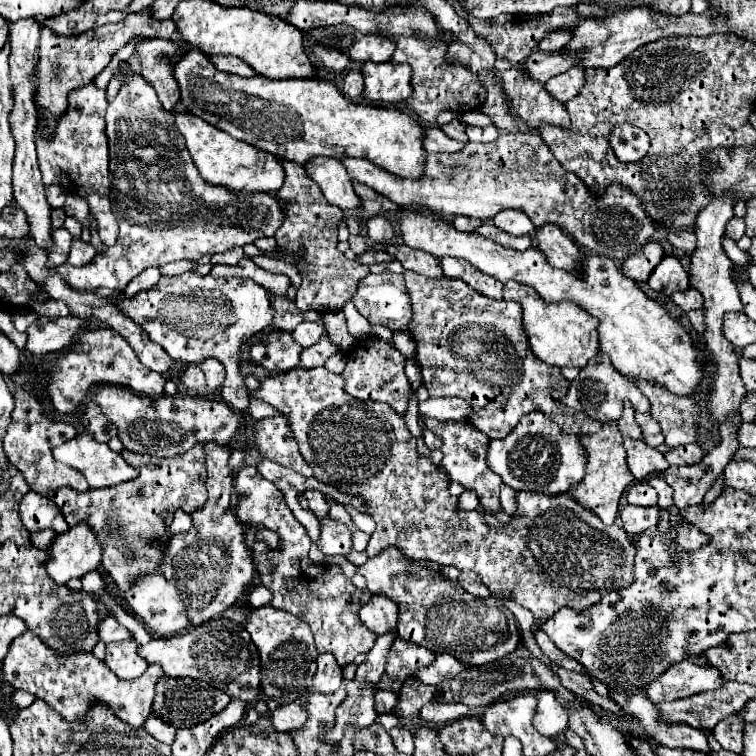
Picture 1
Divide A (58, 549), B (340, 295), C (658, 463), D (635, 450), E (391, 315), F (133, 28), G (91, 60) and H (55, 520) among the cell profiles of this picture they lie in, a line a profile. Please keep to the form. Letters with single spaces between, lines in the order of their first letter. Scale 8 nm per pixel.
A
B
C D
E
F G
H

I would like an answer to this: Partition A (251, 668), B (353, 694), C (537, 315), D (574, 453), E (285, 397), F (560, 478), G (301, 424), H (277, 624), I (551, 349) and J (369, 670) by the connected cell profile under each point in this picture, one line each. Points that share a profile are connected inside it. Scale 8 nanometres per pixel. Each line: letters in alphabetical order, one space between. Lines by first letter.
A
B
C I
D F
E G
H
J

